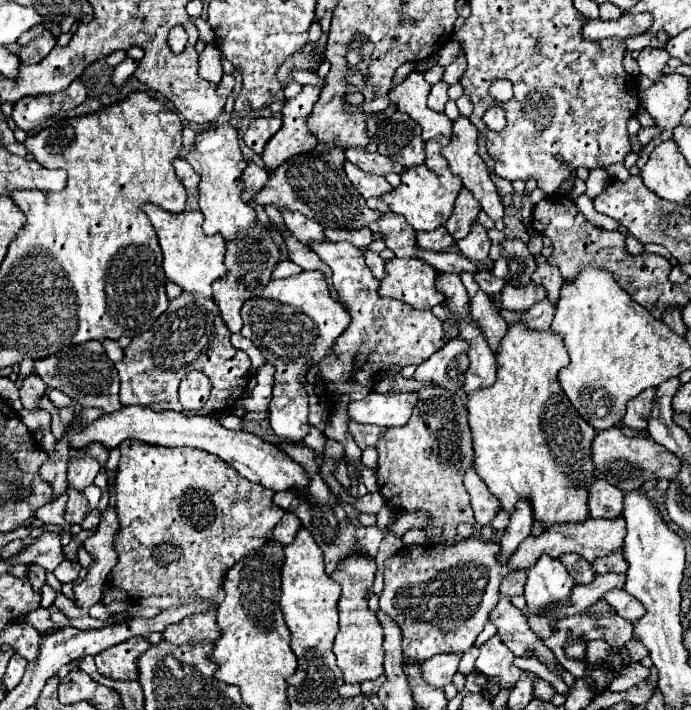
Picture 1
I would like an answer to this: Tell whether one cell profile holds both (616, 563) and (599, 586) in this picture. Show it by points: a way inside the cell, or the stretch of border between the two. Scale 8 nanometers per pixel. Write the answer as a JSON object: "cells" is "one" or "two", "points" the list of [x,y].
{"cells":"two","points":[[596,574],[605,574],[612,572],[626,574]]}

